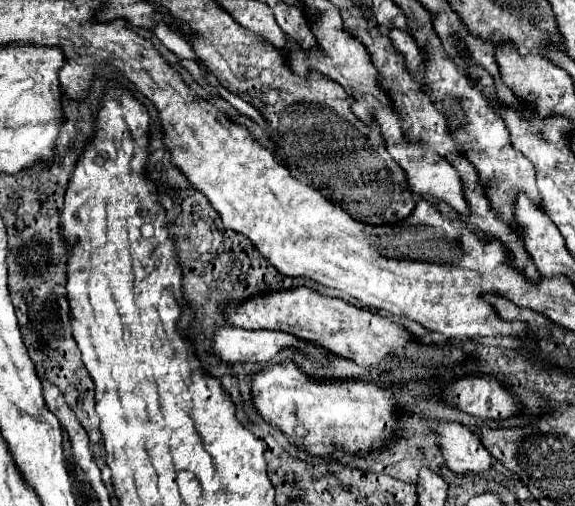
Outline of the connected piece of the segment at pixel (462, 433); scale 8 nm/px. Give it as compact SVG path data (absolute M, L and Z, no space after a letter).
M437 423L431 427L439 433L439 447L447 459L447 467L455 475L485 475L495 469L491 453L483 447L481 439L459 423Z

